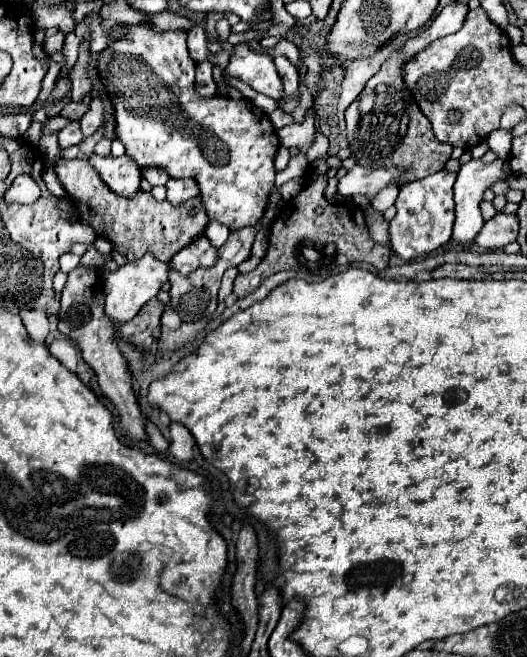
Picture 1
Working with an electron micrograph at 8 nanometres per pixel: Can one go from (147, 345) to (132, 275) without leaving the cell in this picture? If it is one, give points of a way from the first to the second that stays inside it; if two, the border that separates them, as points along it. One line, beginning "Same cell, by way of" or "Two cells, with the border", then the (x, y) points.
Two cells, with the border (116, 329), (117, 326), (123, 325), (125, 322), (131, 321), (140, 312), (140, 309), (145, 304), (148, 304), (154, 297), (156, 297)

